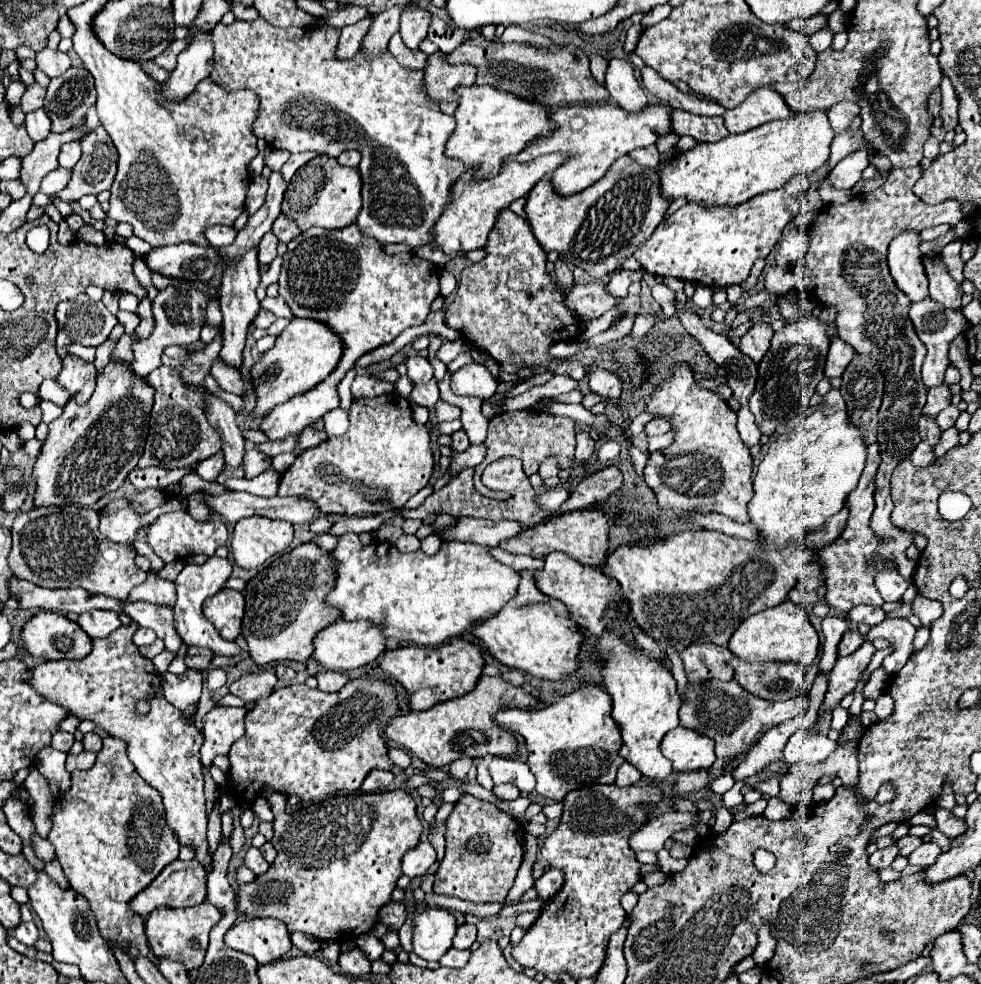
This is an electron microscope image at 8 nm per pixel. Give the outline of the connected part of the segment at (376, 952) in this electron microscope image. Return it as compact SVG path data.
M370 932L364 934L364 936L360 936L360 938L356 938L356 944L358 944L360 948L364 948L364 952L368 954L368 958L370 958L372 962L378 960L378 958L384 954L385 947L382 941Z

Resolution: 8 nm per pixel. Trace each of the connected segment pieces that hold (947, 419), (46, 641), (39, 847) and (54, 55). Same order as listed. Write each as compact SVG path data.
M948 406L948 408L944 408L938 416L936 416L936 422L938 422L938 426L940 426L940 430L946 430L946 428L952 428L954 426L954 422L956 422L956 418L958 418L958 414L960 414L960 410L956 408L956 406Z
M38 612L22 630L22 646L44 660L80 660L92 652L92 638L70 618L56 612Z
M34 834L34 850L44 862L54 858L54 846L48 840L42 840L38 834Z
M50 48L36 52L36 62L38 62L38 68L42 72L46 72L50 78L56 78L70 68L68 54L58 52L58 50L50 50Z

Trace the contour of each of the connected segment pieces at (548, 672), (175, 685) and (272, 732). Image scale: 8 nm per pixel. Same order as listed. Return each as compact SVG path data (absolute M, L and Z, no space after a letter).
M522 570L518 594L504 606L496 618L488 618L474 626L474 634L486 644L490 654L504 666L528 672L544 680L562 680L578 670L578 654L586 636L572 624L568 608L560 600L544 596L530 572Z
M186 670L184 674L162 674L162 694L164 698L174 704L186 720L192 720L198 710L202 690L202 674L198 670Z
M366 674L366 676L360 676L360 678L354 678L354 680L348 680L342 690L332 692L332 694L322 692L322 690L318 690L318 688L312 690L312 688L308 688L306 684L290 684L290 686L284 686L284 688L274 690L268 698L260 698L260 702L256 702L254 710L250 710L250 712L246 714L246 718L244 718L244 722L246 722L246 732L244 732L244 736L242 736L240 740L236 740L236 742L232 744L232 750L230 750L230 756L228 756L228 758L230 758L230 784L232 784L232 790L234 790L234 794L236 794L236 802L238 802L238 804L246 804L246 802L252 804L264 784L272 786L276 792L280 792L280 794L284 794L284 796L294 796L294 794L296 794L296 796L300 796L304 802L320 802L320 800L324 800L324 798L328 798L328 796L334 796L334 794L354 794L354 792L362 786L364 778L366 778L372 770L390 770L390 768L394 766L392 760L388 758L386 740L382 740L382 728L384 728L386 722L388 722L390 718L394 718L396 714L398 714L398 700L396 700L394 688L390 688L384 680L374 678L374 676L368 676L368 674Z

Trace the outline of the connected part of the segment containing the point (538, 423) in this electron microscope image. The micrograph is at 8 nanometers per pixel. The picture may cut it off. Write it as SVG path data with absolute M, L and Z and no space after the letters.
M540 410L504 412L504 414L498 414L498 416L490 418L488 436L486 436L486 442L484 444L488 446L488 454L486 454L486 460L474 468L474 486L476 486L476 490L482 496L498 498L500 500L500 492L492 492L492 490L488 490L482 484L482 480L480 480L482 470L490 462L494 462L498 458L504 458L504 456L514 456L514 458L522 460L522 468L524 468L524 474L526 476L536 474L540 462L544 458L548 458L548 456L556 456L560 468L574 466L574 448L576 448L574 420L572 418L566 418L566 416L554 416L554 414L548 414L548 412L540 412Z

